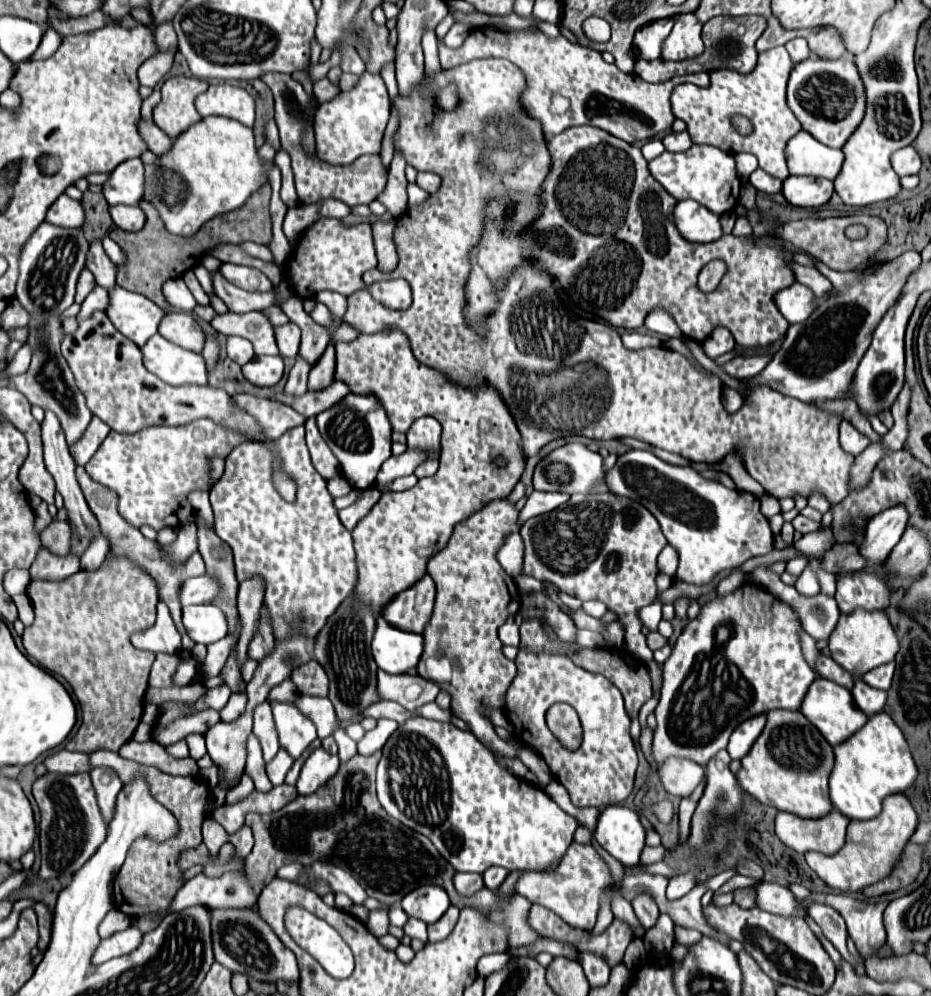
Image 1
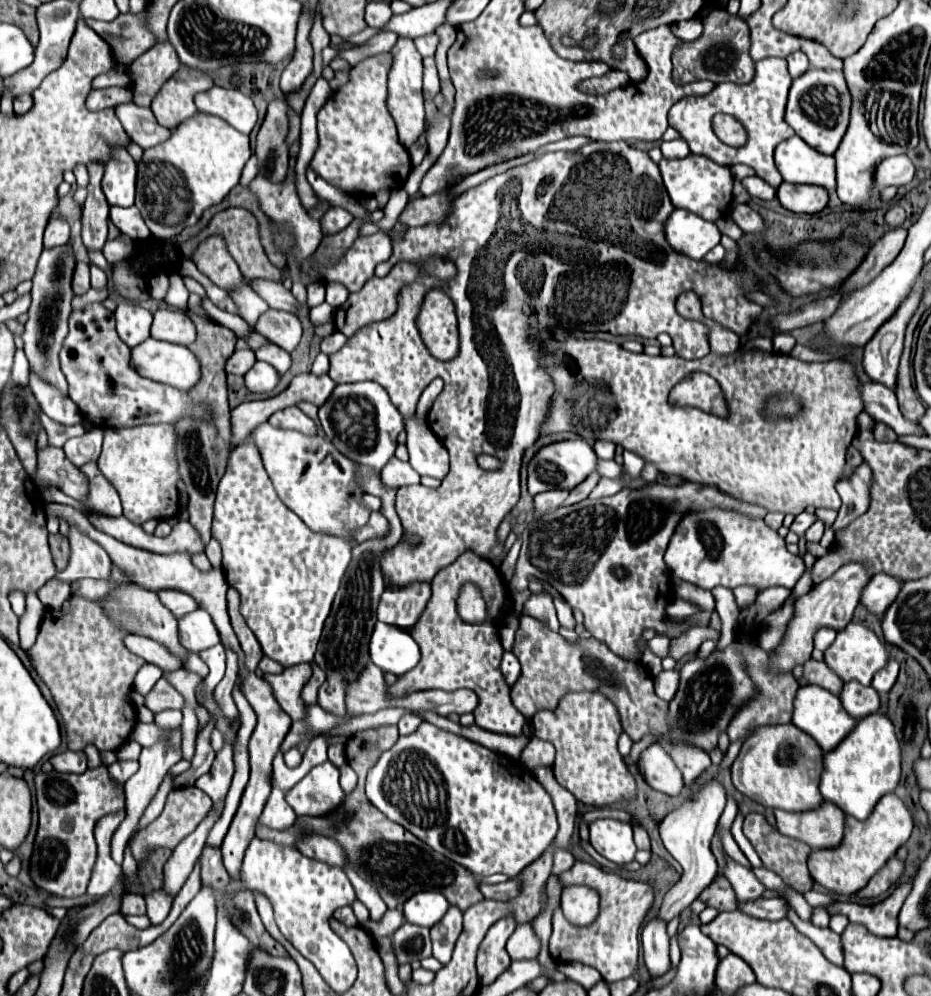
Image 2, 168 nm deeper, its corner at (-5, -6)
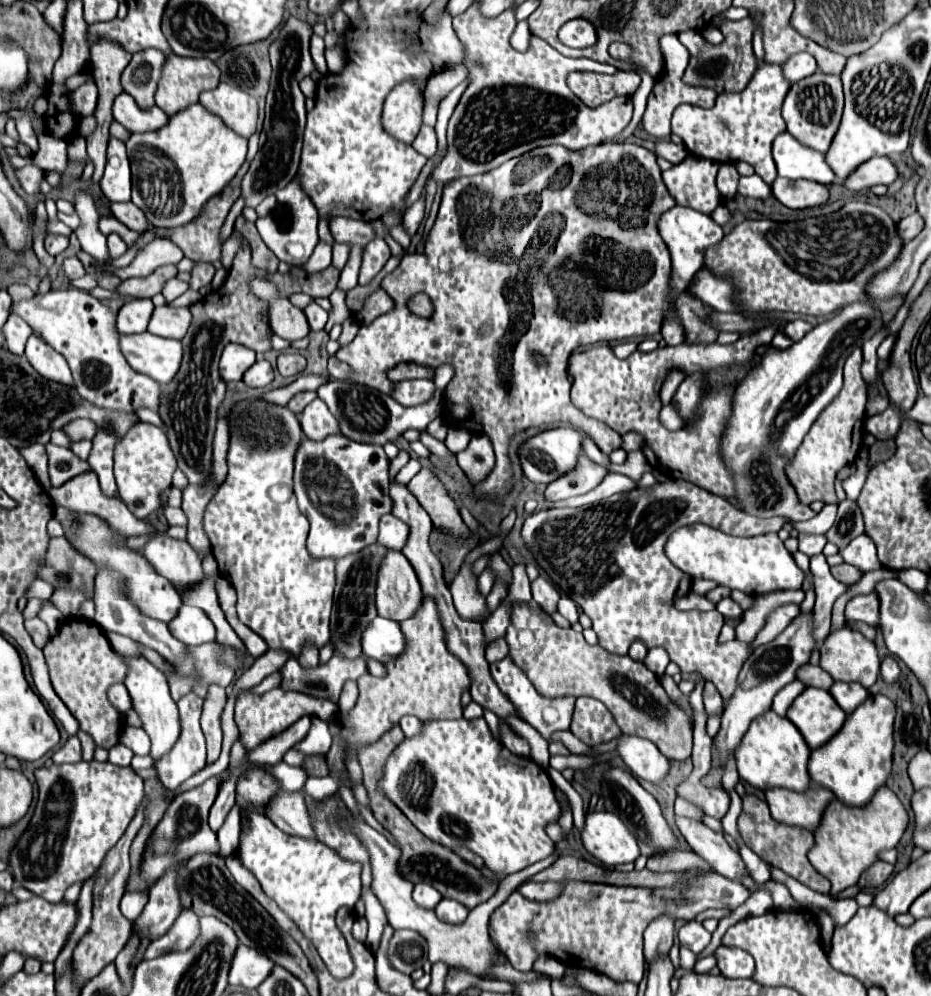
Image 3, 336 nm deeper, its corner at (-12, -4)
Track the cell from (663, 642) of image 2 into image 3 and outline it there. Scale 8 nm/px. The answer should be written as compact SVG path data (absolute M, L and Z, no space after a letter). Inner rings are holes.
M651 649L647 653L647 657L643 659L643 665L647 665L647 669L651 669L655 675L663 675L665 673L665 667L669 663L669 657L667 657L667 651L665 649Z

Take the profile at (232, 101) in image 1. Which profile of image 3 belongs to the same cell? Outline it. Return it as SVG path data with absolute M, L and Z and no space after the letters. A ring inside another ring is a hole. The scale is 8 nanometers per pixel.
M221 83L213 91L203 91L199 97L203 107L217 115L229 129L237 135L249 139L257 127L257 101L241 89L235 89L227 83Z

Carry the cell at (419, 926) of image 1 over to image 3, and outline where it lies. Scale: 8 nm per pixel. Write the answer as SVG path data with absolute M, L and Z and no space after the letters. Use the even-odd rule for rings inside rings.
M399 929L389 941L387 957L393 969L409 975L427 961L427 941L411 929Z

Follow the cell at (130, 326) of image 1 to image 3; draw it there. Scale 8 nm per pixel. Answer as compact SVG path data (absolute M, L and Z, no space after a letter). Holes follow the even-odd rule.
M133 299L125 303L117 315L117 331L125 335L143 333L147 329L151 313L153 313L151 299Z

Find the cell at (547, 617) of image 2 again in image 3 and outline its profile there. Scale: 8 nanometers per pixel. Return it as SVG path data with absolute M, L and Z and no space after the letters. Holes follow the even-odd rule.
M539 575L535 581L531 581L531 593L533 593L533 599L543 607L545 613L557 611L559 591L555 583L549 581L545 575Z

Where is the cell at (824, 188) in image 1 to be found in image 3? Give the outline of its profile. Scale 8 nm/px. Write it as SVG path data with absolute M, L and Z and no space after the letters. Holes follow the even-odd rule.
M777 177L771 185L771 193L777 201L781 201L785 207L791 209L807 209L823 205L829 199L829 191L825 185L815 181L787 181L783 177Z

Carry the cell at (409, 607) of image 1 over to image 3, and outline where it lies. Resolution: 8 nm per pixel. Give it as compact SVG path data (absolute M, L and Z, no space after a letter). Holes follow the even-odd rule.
M387 551L383 565L379 565L375 587L375 607L379 617L405 621L417 611L421 601L421 585L407 557L399 551Z

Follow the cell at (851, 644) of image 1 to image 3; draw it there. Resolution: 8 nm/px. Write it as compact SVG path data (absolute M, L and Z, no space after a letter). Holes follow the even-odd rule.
M839 629L839 631L833 631L825 643L819 647L819 653L821 653L821 661L819 661L819 667L823 671L827 671L835 681L845 681L845 683L861 683L865 685L867 689L877 681L877 675L879 675L879 655L877 655L877 649L875 649L875 643L865 639L859 631L853 631L853 629Z

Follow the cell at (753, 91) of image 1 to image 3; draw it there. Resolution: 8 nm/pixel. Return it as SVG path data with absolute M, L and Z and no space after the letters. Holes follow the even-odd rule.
M763 63L753 73L749 85L739 93L721 93L711 109L695 105L679 105L671 119L671 133L681 137L683 145L695 157L711 159L717 163L749 163L755 173L771 185L777 177L775 161L771 157L773 139L785 131L781 117L781 103L791 83L783 77L779 65Z

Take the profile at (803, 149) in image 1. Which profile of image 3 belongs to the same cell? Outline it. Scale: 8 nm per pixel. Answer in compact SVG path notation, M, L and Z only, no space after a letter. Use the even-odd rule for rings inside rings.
M787 131L773 141L773 161L777 165L779 177L785 179L811 179L823 185L835 181L835 173L831 167L827 167L825 155L801 145Z

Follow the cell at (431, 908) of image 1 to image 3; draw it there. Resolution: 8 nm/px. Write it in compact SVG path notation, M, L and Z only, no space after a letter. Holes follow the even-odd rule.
M419 883L419 885L415 885L415 889L413 889L413 899L415 899L421 907L425 907L425 909L435 909L435 905L437 905L443 897L441 897L439 891L435 891L431 885Z

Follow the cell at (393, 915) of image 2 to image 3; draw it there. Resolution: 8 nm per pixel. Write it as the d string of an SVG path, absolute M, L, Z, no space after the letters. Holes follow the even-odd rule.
M361 889L361 899L363 899L365 909L367 909L365 919L369 921L369 935L367 935L365 945L367 945L367 949L371 949L371 953L377 953L381 933L383 933L383 927L387 923L387 915L385 915L385 909L379 903L379 899L373 893L367 893L367 889Z

